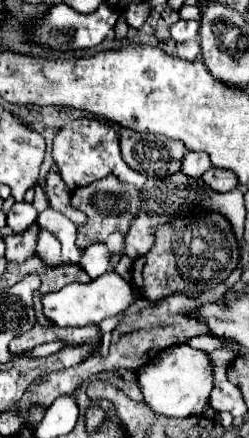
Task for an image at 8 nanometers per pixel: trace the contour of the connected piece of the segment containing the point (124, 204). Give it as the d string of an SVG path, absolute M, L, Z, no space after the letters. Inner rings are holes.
M106 176L94 184L72 190L70 204L72 204L72 208L78 208L80 212L84 212L88 218L86 226L78 228L78 238L76 238L76 246L80 250L84 250L94 242L106 242L106 238L112 232L126 234L130 220L138 214L140 198L138 198L138 190L132 184L122 184L116 176Z

